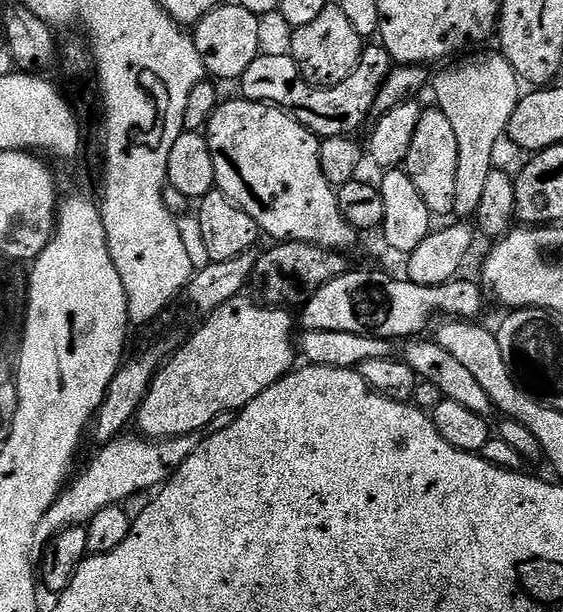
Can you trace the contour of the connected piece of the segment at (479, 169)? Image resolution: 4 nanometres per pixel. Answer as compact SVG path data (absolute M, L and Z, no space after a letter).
M475 50L448 63L444 72L434 73L434 103L449 118L453 135L457 138L457 190L454 215L459 218L474 217L484 193L485 178L491 171L492 151L497 140L505 136L507 124L517 110L521 95L521 81L513 66L498 50Z

